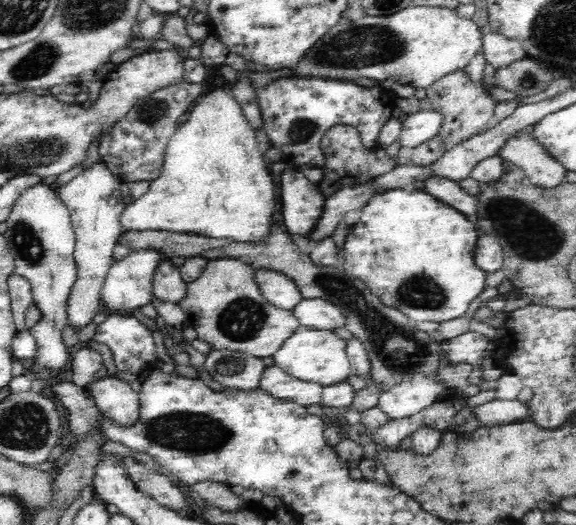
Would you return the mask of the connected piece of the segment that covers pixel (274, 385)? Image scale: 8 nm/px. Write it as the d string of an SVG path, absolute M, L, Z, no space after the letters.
M271 365L266 367L259 387L275 398L307 407L311 404L319 404L324 386L317 382L303 382L293 378L282 368Z

